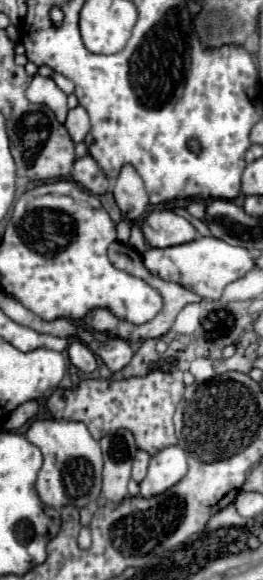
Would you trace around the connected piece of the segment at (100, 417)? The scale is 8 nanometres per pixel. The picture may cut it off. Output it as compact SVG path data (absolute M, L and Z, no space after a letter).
M152 371L144 377L128 377L128 379L84 379L84 381L80 381L80 385L76 389L54 389L52 395L48 397L46 405L54 419L82 421L96 441L100 441L104 435L116 433L118 429L128 429L136 439L136 447L154 455L164 447L176 445L174 423L172 423L174 401L170 395L182 395L182 391L184 391L184 381L174 379L166 371Z

